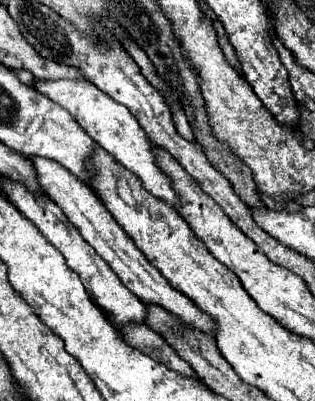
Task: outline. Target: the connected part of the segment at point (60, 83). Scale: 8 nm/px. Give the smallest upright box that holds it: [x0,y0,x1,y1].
[35,80,177,206]

